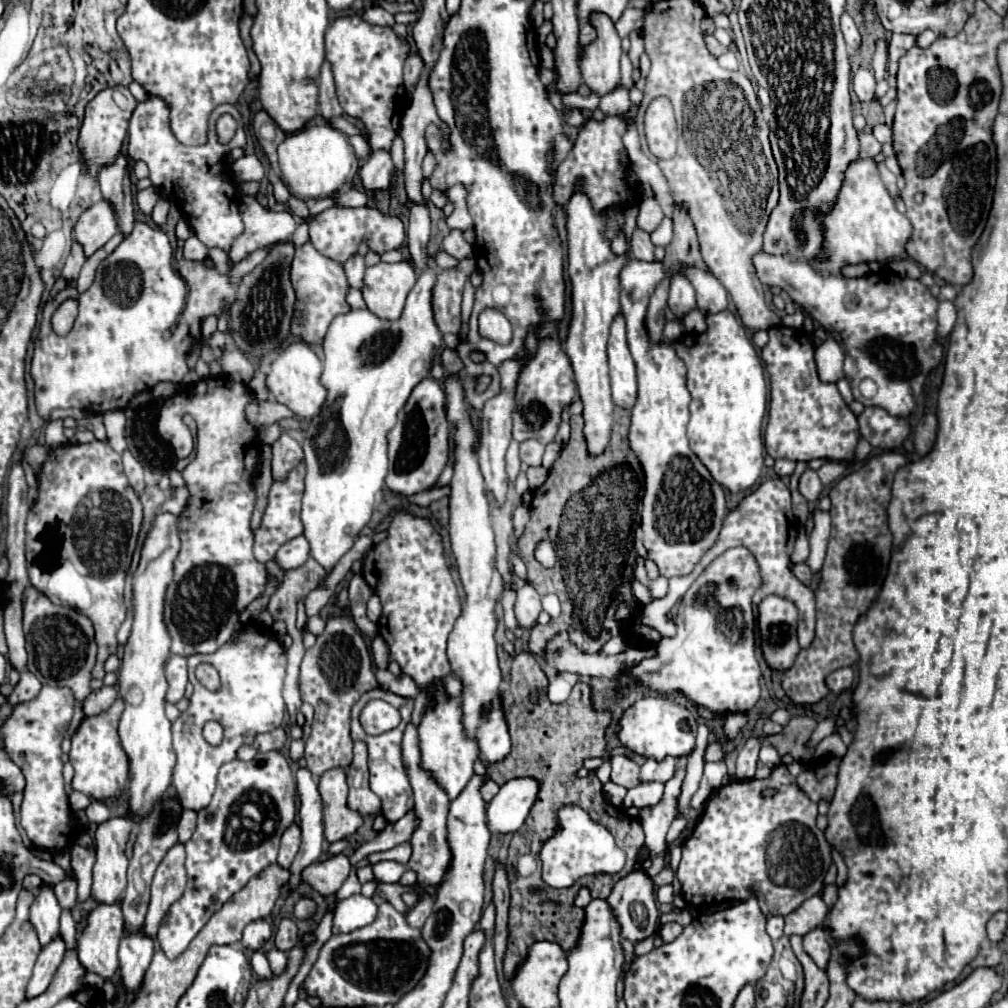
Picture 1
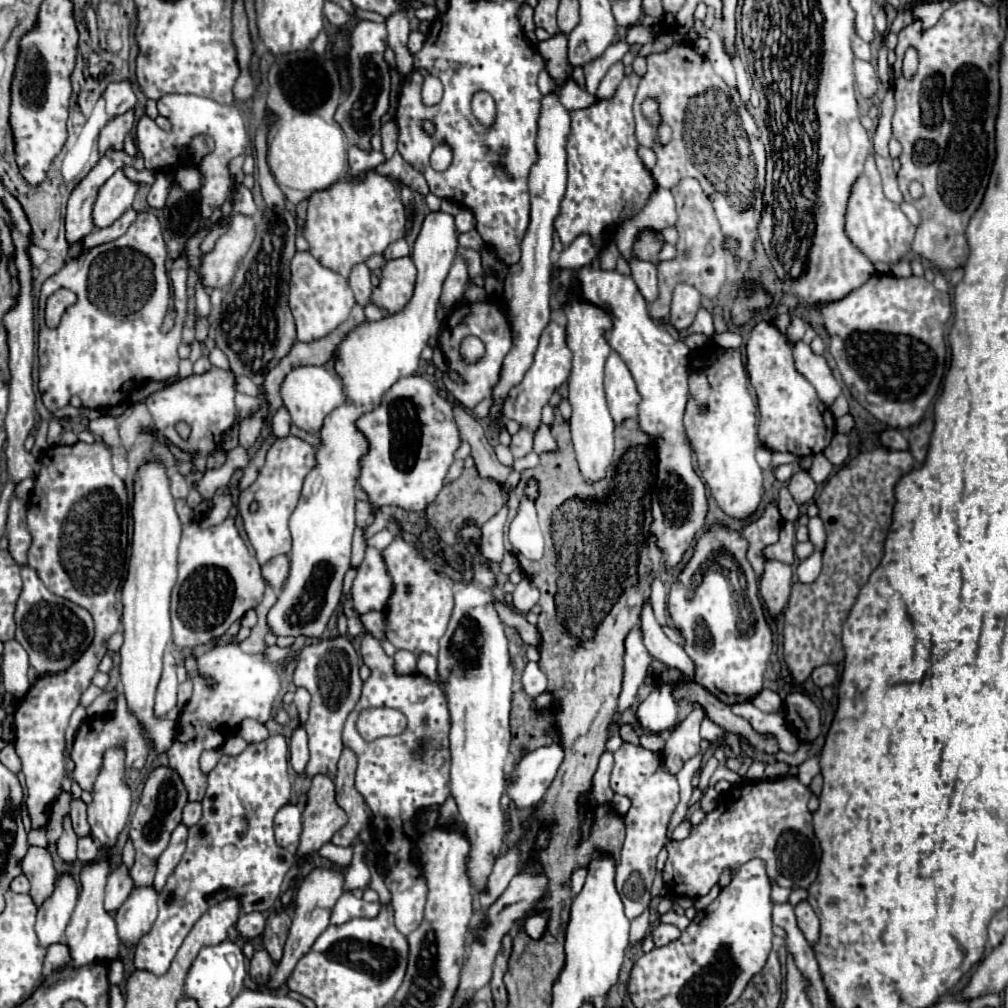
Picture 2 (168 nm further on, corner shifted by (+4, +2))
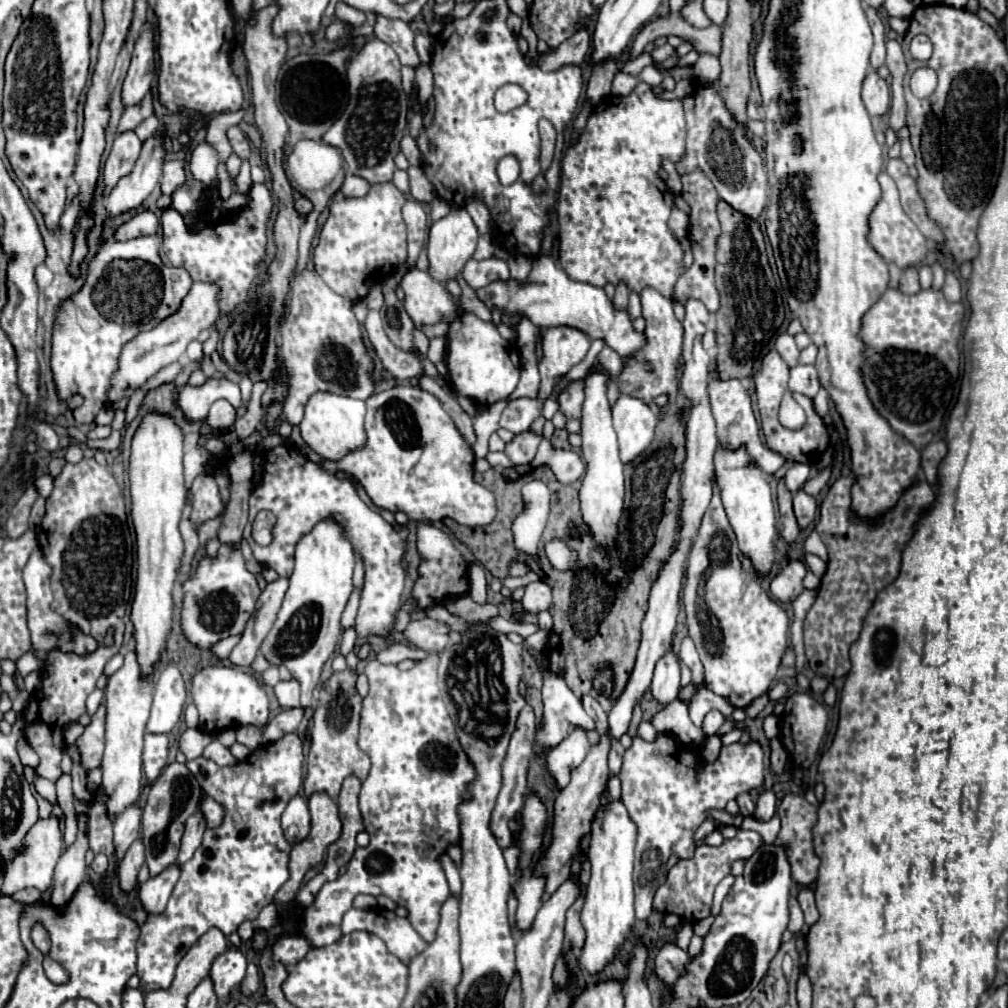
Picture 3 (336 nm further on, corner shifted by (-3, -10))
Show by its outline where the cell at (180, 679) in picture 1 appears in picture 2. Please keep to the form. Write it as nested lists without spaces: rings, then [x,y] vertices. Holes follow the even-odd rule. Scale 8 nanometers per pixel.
[[[164,653],[164,669],[162,679],[156,689],[156,705],[154,715],[164,717],[170,709],[176,707],[176,691],[178,691],[178,679],[176,679],[176,659],[172,653]]]

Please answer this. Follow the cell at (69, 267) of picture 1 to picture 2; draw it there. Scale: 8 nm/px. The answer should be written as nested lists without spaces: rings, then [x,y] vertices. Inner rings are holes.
[[[108,149],[108,151],[100,157],[100,161],[88,171],[88,175],[74,187],[74,191],[70,193],[70,199],[68,199],[68,213],[66,213],[66,239],[68,239],[70,243],[84,239],[84,237],[94,229],[94,223],[92,223],[92,207],[94,207],[98,189],[106,183],[106,179],[108,179],[114,171],[118,171],[118,169],[122,169],[122,167],[126,167],[126,165],[130,165],[130,167],[134,167],[134,169],[144,169],[144,161],[142,161],[140,155],[128,155],[124,149],[120,149],[120,151],[118,151],[118,149]]]

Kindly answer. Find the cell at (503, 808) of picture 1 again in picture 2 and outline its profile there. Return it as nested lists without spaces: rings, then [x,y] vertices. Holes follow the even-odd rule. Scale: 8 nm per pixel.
[[[558,739],[522,757],[518,767],[510,773],[510,779],[514,783],[508,787],[508,795],[514,801],[514,805],[516,807],[536,805],[552,785],[562,761],[564,749]]]

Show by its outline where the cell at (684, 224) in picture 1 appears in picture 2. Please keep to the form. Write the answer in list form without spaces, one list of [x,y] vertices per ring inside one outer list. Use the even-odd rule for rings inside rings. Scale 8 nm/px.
[[[686,177],[682,181],[678,181],[676,187],[672,187],[672,195],[676,199],[676,209],[678,209],[678,255],[672,261],[662,261],[658,267],[658,281],[660,281],[660,297],[648,305],[648,311],[652,317],[664,317],[670,311],[670,301],[672,301],[672,289],[678,283],[690,283],[694,285],[702,297],[706,299],[714,299],[726,279],[726,269],[728,269],[728,257],[730,253],[726,253],[724,249],[724,233],[718,225],[718,219],[714,215],[714,209],[710,205],[708,195],[704,193],[704,189],[698,185],[698,181],[694,181],[692,177]]]

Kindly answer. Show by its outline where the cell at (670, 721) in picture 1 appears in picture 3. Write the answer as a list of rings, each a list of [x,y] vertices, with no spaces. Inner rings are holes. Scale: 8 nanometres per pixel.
[[[669,651],[657,663],[653,683],[651,683],[651,693],[655,701],[659,701],[663,707],[677,699],[679,695],[679,657],[673,651]]]

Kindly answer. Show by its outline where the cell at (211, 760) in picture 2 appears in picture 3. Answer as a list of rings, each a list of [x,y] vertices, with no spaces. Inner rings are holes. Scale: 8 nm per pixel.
[[[203,793],[203,799],[201,799],[201,813],[203,813],[205,823],[207,823],[209,829],[221,825],[223,809],[221,809],[221,805],[217,805],[217,801],[211,799],[207,793]]]

